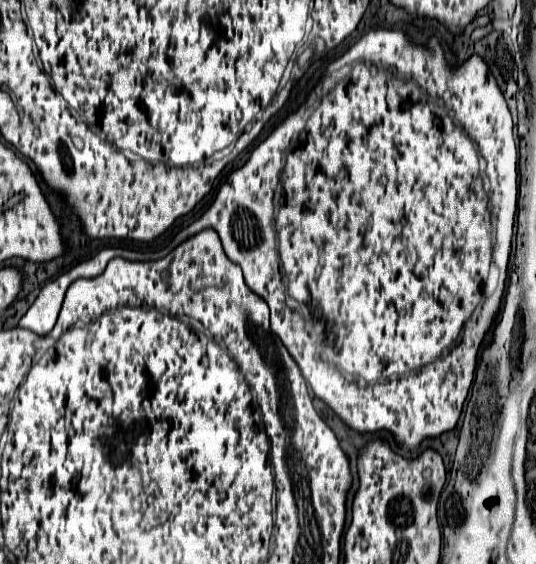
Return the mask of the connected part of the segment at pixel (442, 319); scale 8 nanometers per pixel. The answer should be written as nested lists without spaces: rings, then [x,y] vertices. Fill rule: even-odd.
[[[373,28],[373,29],[371,29],[371,30],[369,30],[369,31],[368,31],[368,32],[367,32],[367,33],[366,33],[366,34],[365,34],[365,35],[364,35],[364,36],[363,36],[363,37],[362,37],[362,38],[361,38],[361,39],[360,39],[360,40],[359,40],[359,41],[358,41],[358,42],[357,42],[357,43],[356,43],[356,44],[355,44],[355,45],[353,45],[353,46],[352,46],[352,47],[351,47],[351,50],[349,50],[349,52],[347,52],[347,54],[344,54],[344,55],[342,55],[342,56],[341,56],[341,57],[339,57],[339,58],[338,58],[338,59],[335,59],[335,60],[334,60],[334,61],[332,61],[332,63],[341,63],[341,66],[353,66],[353,72],[351,72],[351,76],[347,76],[347,80],[343,80],[343,82],[339,82],[339,84],[337,84],[337,86],[335,86],[335,88],[333,88],[333,90],[329,90],[329,94],[327,94],[327,96],[323,96],[323,98],[321,98],[321,97],[322,97],[322,94],[321,94],[321,95],[318,95],[318,100],[320,100],[320,99],[321,99],[321,104],[319,104],[319,106],[317,106],[317,108],[315,108],[315,112],[311,112],[311,114],[309,114],[309,118],[308,118],[308,113],[307,113],[307,112],[306,112],[306,113],[304,113],[304,114],[303,114],[303,112],[295,112],[295,114],[292,114],[292,115],[290,115],[290,116],[288,116],[288,117],[287,117],[287,118],[286,118],[286,119],[285,119],[285,120],[284,120],[284,121],[283,121],[283,122],[282,122],[282,123],[281,123],[281,124],[279,124],[279,125],[278,125],[278,126],[277,126],[277,127],[276,127],[276,128],[275,128],[275,129],[274,129],[274,130],[273,130],[273,131],[272,131],[272,132],[271,132],[271,134],[270,134],[270,135],[269,135],[269,136],[268,136],[268,137],[267,137],[267,140],[265,140],[265,142],[263,142],[263,144],[259,144],[259,146],[257,146],[257,148],[255,148],[255,150],[253,150],[253,154],[251,154],[251,158],[249,158],[249,160],[247,160],[247,164],[245,164],[245,166],[241,166],[241,168],[237,168],[237,170],[235,170],[235,172],[233,172],[233,174],[231,174],[231,176],[229,176],[229,178],[227,178],[227,182],[225,182],[225,184],[223,184],[223,186],[221,186],[221,188],[219,188],[219,192],[217,192],[217,196],[215,196],[215,200],[213,200],[213,204],[211,204],[211,206],[209,206],[209,210],[207,210],[207,212],[205,212],[205,214],[203,214],[203,216],[201,216],[201,218],[199,218],[199,220],[195,220],[195,222],[193,222],[193,224],[191,224],[191,226],[187,226],[187,228],[183,228],[183,230],[181,230],[181,232],[179,232],[179,234],[177,234],[177,236],[175,236],[175,238],[173,238],[173,240],[171,240],[171,244],[167,244],[167,246],[165,246],[165,248],[161,248],[161,250],[155,250],[155,252],[145,252],[145,254],[141,254],[141,252],[133,252],[133,250],[125,250],[125,248],[105,248],[105,250],[101,250],[101,252],[99,252],[99,254],[97,254],[97,256],[93,256],[93,258],[91,258],[91,260],[85,260],[85,262],[81,262],[81,264],[77,264],[77,266],[75,266],[75,268],[71,268],[71,270],[69,270],[69,272],[65,272],[65,274],[63,274],[63,276],[59,276],[59,278],[57,278],[57,280],[53,280],[53,282],[49,282],[49,284],[45,284],[45,286],[43,286],[43,288],[41,288],[41,292],[39,292],[39,296],[37,296],[37,300],[35,300],[35,302],[33,302],[33,304],[31,304],[31,308],[29,308],[29,310],[27,310],[27,312],[25,312],[25,314],[23,314],[23,318],[21,318],[21,320],[19,320],[19,326],[21,326],[21,328],[25,328],[25,330],[31,330],[31,332],[35,332],[35,334],[41,334],[41,336],[45,336],[45,334],[49,334],[49,332],[51,332],[51,328],[53,328],[53,326],[55,326],[55,320],[57,320],[57,314],[59,314],[59,310],[61,310],[61,304],[63,304],[63,296],[65,296],[65,290],[67,290],[67,288],[69,288],[69,284],[71,284],[71,282],[75,282],[75,280],[77,280],[77,278],[95,278],[95,276],[99,276],[99,274],[101,274],[101,272],[103,272],[103,270],[105,270],[105,266],[107,266],[107,262],[109,262],[109,260],[111,260],[111,258],[117,258],[117,256],[123,256],[123,258],[127,258],[127,260],[139,260],[139,262],[147,262],[147,260],[159,260],[159,258],[163,258],[163,256],[167,256],[167,254],[169,254],[169,252],[171,252],[171,250],[173,250],[173,249],[175,249],[175,246],[177,246],[177,244],[181,244],[181,242],[185,242],[185,240],[187,240],[187,238],[189,238],[189,236],[195,236],[195,234],[197,234],[197,232],[201,232],[201,230],[205,230],[205,228],[213,228],[213,230],[215,230],[215,232],[217,232],[217,234],[219,234],[219,238],[221,238],[221,242],[223,242],[223,248],[225,248],[225,254],[227,254],[227,258],[229,258],[229,260],[231,260],[231,262],[235,262],[235,264],[239,264],[239,266],[241,266],[241,270],[242,270],[242,272],[243,272],[243,276],[244,276],[244,279],[245,279],[245,282],[247,282],[247,286],[249,286],[249,288],[251,288],[251,290],[253,290],[253,292],[255,292],[255,294],[259,294],[259,296],[261,296],[261,298],[263,298],[263,300],[265,300],[265,302],[267,302],[267,304],[269,304],[269,309],[270,309],[270,326],[271,326],[271,330],[273,330],[273,332],[275,332],[275,334],[277,334],[277,336],[279,336],[279,338],[281,338],[281,342],[283,342],[283,344],[285,344],[285,346],[287,346],[287,350],[289,350],[289,354],[291,354],[291,356],[293,356],[293,358],[295,358],[295,362],[297,362],[297,364],[299,364],[299,368],[301,368],[301,372],[303,372],[303,378],[305,378],[305,380],[307,380],[307,384],[309,384],[309,386],[311,386],[311,388],[313,388],[313,392],[315,392],[315,396],[317,396],[317,398],[321,398],[321,400],[323,400],[323,402],[327,402],[327,404],[329,404],[329,406],[331,406],[331,408],[333,408],[333,410],[335,410],[335,414],[337,414],[337,416],[339,416],[339,418],[341,418],[341,420],[343,420],[343,422],[345,422],[345,424],[347,424],[347,426],[351,426],[351,428],[353,428],[353,430],[359,430],[359,432],[377,432],[377,430],[389,430],[389,432],[393,432],[393,436],[395,436],[395,440],[397,440],[397,442],[399,442],[399,446],[401,446],[401,448],[403,448],[403,450],[413,450],[413,448],[415,448],[415,446],[417,446],[417,444],[419,444],[419,442],[421,442],[421,440],[423,440],[423,438],[429,438],[429,436],[439,436],[439,434],[443,434],[443,432],[447,432],[447,430],[453,430],[453,428],[455,428],[455,424],[457,424],[457,420],[459,420],[459,416],[461,416],[461,410],[463,410],[463,402],[465,402],[465,398],[467,398],[467,392],[469,392],[469,388],[471,388],[471,382],[473,382],[473,374],[475,374],[475,364],[477,364],[477,352],[479,352],[479,346],[481,346],[481,342],[483,342],[483,336],[485,336],[485,332],[487,332],[487,330],[489,330],[489,326],[491,326],[491,322],[493,322],[493,316],[495,316],[495,314],[497,314],[497,310],[499,310],[499,304],[501,304],[501,296],[503,296],[503,292],[505,292],[505,278],[507,278],[507,270],[505,270],[505,266],[507,266],[507,260],[509,260],[509,250],[511,250],[511,232],[513,232],[513,218],[515,218],[515,206],[517,206],[517,186],[491,186],[491,196],[489,196],[489,200],[491,200],[491,214],[493,214],[493,218],[495,218],[495,246],[491,246],[491,214],[489,214],[489,204],[487,204],[487,194],[485,194],[485,204],[483,204],[483,186],[481,186],[481,178],[479,178],[479,158],[483,158],[483,160],[485,160],[485,174],[487,174],[487,178],[505,178],[505,180],[517,180],[517,148],[515,148],[515,140],[513,140],[513,132],[511,132],[511,130],[513,130],[513,122],[511,122],[511,114],[509,114],[509,108],[507,108],[507,104],[505,104],[505,98],[503,98],[503,94],[501,94],[501,90],[499,90],[499,86],[497,86],[497,82],[495,82],[495,78],[493,78],[493,76],[491,76],[491,72],[489,72],[489,68],[487,68],[487,64],[485,64],[485,62],[483,62],[483,60],[481,60],[481,58],[479,58],[479,56],[471,56],[471,58],[469,58],[469,60],[467,60],[467,62],[465,62],[465,64],[463,64],[463,66],[461,66],[461,68],[457,68],[457,70],[455,70],[455,72],[451,72],[451,70],[449,70],[449,68],[447,68],[447,64],[445,64],[445,58],[443,58],[443,50],[441,50],[441,46],[439,46],[439,42],[437,42],[437,40],[435,40],[435,38],[431,38],[431,42],[429,42],[429,48],[419,48],[419,46],[411,46],[411,44],[409,44],[409,42],[407,42],[407,40],[405,40],[405,34],[403,34],[403,32],[397,32],[397,30],[389,30],[389,29],[386,29],[386,28]],[[491,248],[493,248],[493,262],[495,262],[495,266],[497,266],[497,268],[499,268],[499,272],[501,272],[501,284],[499,284],[499,288],[497,288],[497,290],[495,290],[495,292],[493,292],[493,294],[491,294],[491,296],[485,296],[485,298],[483,298],[483,302],[481,302],[481,296],[483,296],[483,280],[485,280],[485,278],[487,278],[487,274],[489,274],[489,264],[491,264]],[[287,294],[291,294],[291,296],[293,296],[293,298],[295,298],[295,300],[297,300],[297,302],[301,302],[301,306],[305,306],[305,308],[304,308],[304,310],[303,310],[303,314],[304,314],[304,316],[305,316],[305,317],[306,317],[306,320],[305,320],[305,319],[304,319],[304,318],[303,318],[303,316],[301,316],[301,314],[299,314],[299,312],[295,312],[295,310],[291,310],[291,308],[289,308],[289,306],[287,306],[287,302],[285,302],[285,300],[287,300]],[[309,302],[313,302],[313,304],[316,304],[316,305],[317,305],[317,308],[319,308],[319,310],[320,310],[320,313],[321,313],[321,314],[322,314],[322,315],[323,315],[323,317],[324,317],[324,319],[325,319],[325,320],[326,320],[326,326],[327,326],[327,332],[329,332],[329,340],[331,340],[331,344],[329,344],[329,345],[328,345],[328,344],[327,344],[327,340],[326,340],[326,337],[325,337],[325,333],[324,333],[324,334],[323,334],[323,333],[322,333],[322,332],[321,332],[321,333],[320,333],[320,330],[319,330],[319,329],[317,329],[317,327],[316,327],[316,326],[306,326],[306,325],[307,325],[307,324],[306,324],[306,323],[307,323],[307,319],[308,319],[308,318],[310,318],[310,319],[312,319],[312,320],[314,320],[314,318],[313,318],[313,316],[311,316],[311,314],[310,314],[310,313],[312,313],[312,311],[311,311],[311,308],[310,308],[310,309],[309,309],[309,308],[307,308],[307,304],[309,304]],[[477,304],[479,304],[479,314],[475,314],[475,318],[471,318],[471,314],[473,314],[473,310],[475,310],[475,308],[477,308]],[[347,374],[349,374],[349,376],[353,376],[353,378],[365,378],[365,382],[367,382],[367,384],[363,384],[363,386],[361,386],[361,384],[357,384],[357,382],[349,382],[349,380],[347,380]]]

